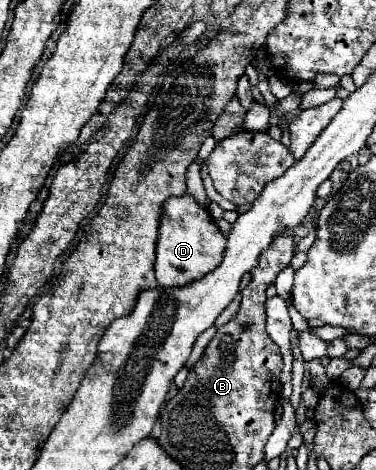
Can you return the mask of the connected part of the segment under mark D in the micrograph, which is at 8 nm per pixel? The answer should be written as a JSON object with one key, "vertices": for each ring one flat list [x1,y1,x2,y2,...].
{"vertices":[[192,195,170,197,164,203,158,243,156,243,156,279,160,287,178,287,202,279,208,271,218,267,226,247,226,237,216,227,214,217]]}

